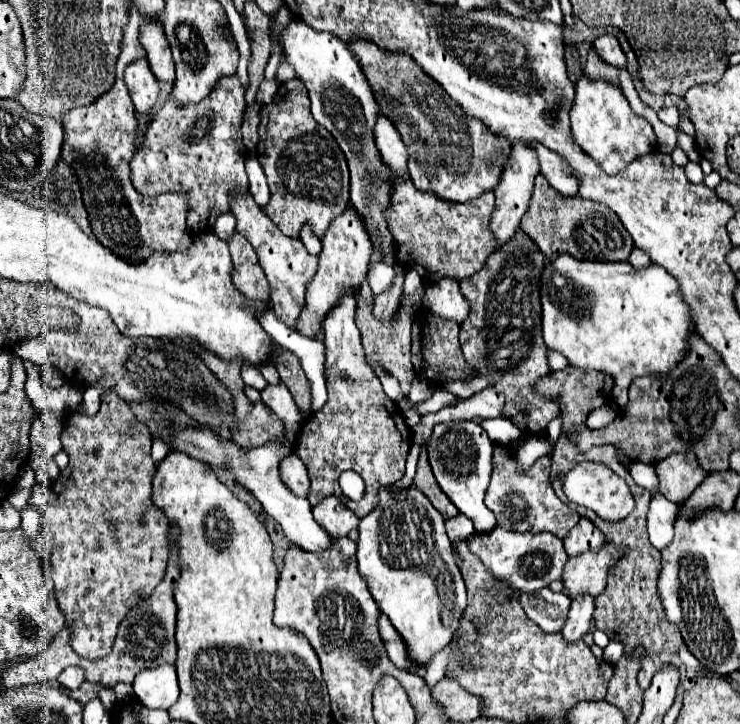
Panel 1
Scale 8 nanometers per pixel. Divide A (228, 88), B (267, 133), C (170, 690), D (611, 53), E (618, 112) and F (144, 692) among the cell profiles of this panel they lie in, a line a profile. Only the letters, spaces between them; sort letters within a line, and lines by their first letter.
A
B
C F
D
E

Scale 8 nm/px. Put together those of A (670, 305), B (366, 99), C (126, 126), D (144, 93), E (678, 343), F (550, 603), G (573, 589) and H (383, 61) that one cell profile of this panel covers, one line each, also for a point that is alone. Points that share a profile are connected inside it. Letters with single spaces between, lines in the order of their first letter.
A E
B
C
D
F
G
H

